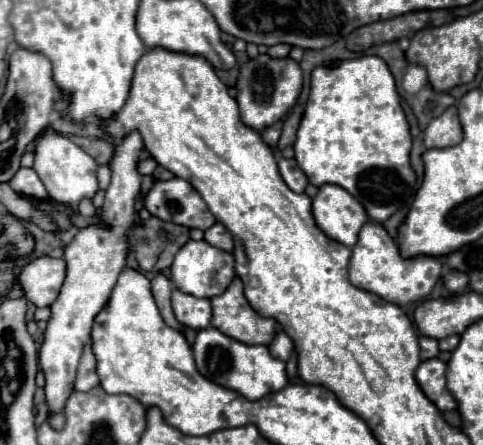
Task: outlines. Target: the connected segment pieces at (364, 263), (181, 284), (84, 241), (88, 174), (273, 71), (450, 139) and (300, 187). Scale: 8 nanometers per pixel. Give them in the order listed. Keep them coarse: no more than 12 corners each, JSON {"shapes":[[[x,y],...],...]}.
{"shapes":[[[365,223],[349,281],[389,303],[425,299],[439,259],[399,255],[383,225]],[[187,241],[171,281],[195,297],[221,295],[235,279],[233,255]],[[125,137],[97,221],[65,247],[39,365],[65,425],[81,351],[125,267],[141,189]],[[47,125],[35,163],[49,197],[77,209],[93,197],[97,163]],[[269,55],[237,77],[241,121],[277,123],[301,93],[301,69]],[[447,107],[425,129],[425,147],[461,141],[457,107]],[[279,157],[279,171],[293,193],[307,187],[305,173],[295,159]]]}

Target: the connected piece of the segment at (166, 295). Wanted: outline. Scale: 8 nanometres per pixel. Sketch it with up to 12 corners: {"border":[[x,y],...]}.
{"border":[[157,273],[151,281],[153,297],[173,329],[183,329],[171,311],[173,285]]}

